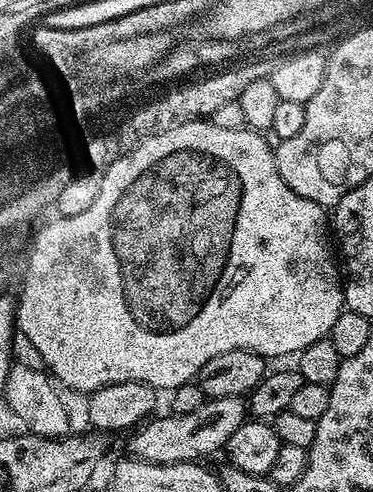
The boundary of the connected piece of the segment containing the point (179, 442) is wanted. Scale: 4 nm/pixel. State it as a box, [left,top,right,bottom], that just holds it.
[129,397,248,465]

